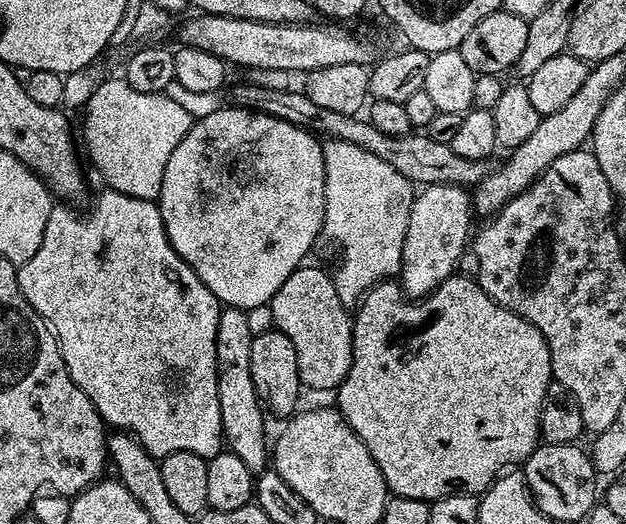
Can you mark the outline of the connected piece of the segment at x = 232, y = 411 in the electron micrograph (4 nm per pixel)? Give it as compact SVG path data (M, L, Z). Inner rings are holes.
M221 308L216 336L216 374L218 375L218 407L222 407L222 427L227 448L253 475L259 475L270 465L270 437L264 430L265 410L250 375L250 343L254 328L248 322L249 314L243 309Z

